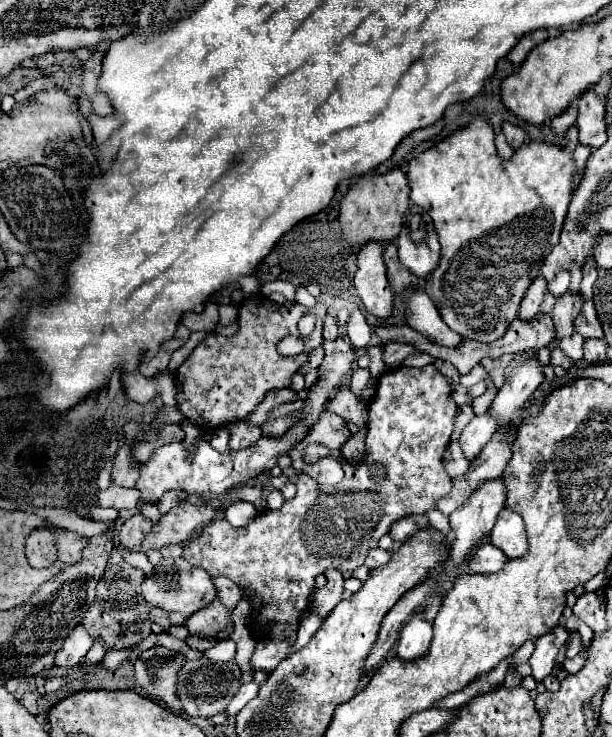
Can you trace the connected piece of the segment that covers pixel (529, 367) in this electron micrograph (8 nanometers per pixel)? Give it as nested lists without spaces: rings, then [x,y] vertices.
[[[537,356],[527,358],[523,364],[511,370],[509,378],[505,380],[503,388],[499,390],[495,402],[491,404],[489,412],[501,420],[501,424],[513,422],[517,412],[521,412],[523,404],[533,398],[535,390],[545,382],[543,366]]]

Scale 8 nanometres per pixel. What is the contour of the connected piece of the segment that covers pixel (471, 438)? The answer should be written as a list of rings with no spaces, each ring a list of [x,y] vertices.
[[[487,412],[483,416],[475,416],[465,426],[465,430],[459,438],[459,444],[461,444],[467,460],[475,460],[479,456],[479,452],[491,440],[495,430],[499,430],[499,426],[495,426],[495,422],[491,422],[491,418],[487,418]]]

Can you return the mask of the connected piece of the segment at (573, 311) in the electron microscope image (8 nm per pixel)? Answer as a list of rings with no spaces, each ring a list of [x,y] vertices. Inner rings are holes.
[[[567,290],[561,298],[557,298],[555,308],[551,312],[557,334],[573,334],[573,320],[581,312],[581,306],[583,306],[581,294],[573,294],[571,290]]]

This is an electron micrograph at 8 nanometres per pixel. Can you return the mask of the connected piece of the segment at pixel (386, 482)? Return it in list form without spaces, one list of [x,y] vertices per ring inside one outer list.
[[[427,364],[423,368],[407,368],[407,366],[401,366],[395,370],[389,370],[383,372],[379,378],[379,384],[377,384],[377,392],[375,392],[375,398],[369,402],[369,430],[367,430],[367,440],[365,440],[365,460],[359,462],[359,464],[349,464],[341,458],[341,464],[343,464],[343,470],[345,470],[345,478],[343,482],[335,484],[335,486],[319,486],[313,478],[309,478],[307,474],[301,474],[297,478],[297,494],[293,500],[285,500],[285,504],[279,508],[279,510],[267,510],[265,514],[257,514],[249,524],[247,528],[235,528],[231,526],[227,520],[213,520],[209,522],[201,534],[197,534],[195,538],[189,540],[187,544],[187,554],[185,554],[185,560],[193,566],[201,566],[203,570],[207,570],[209,574],[223,574],[227,576],[229,580],[233,580],[241,590],[243,590],[243,598],[249,600],[251,604],[251,618],[253,622],[257,624],[267,624],[269,632],[265,634],[265,638],[269,640],[275,640],[275,642],[283,642],[287,640],[289,644],[293,644],[297,640],[297,630],[299,630],[299,622],[305,614],[305,610],[309,608],[311,604],[311,596],[315,594],[315,576],[317,574],[323,574],[323,570],[329,570],[331,566],[335,566],[335,570],[341,570],[341,572],[347,572],[347,570],[355,570],[359,566],[363,566],[363,560],[367,556],[367,552],[371,548],[377,546],[379,538],[383,534],[389,532],[391,524],[399,518],[405,518],[405,516],[411,516],[411,514],[423,514],[425,510],[429,508],[435,508],[435,502],[437,498],[445,496],[449,490],[451,490],[451,478],[449,474],[445,472],[445,466],[443,466],[443,454],[447,450],[447,444],[449,444],[449,438],[451,438],[451,432],[453,432],[453,422],[455,422],[455,414],[457,414],[457,404],[453,402],[451,398],[451,384],[447,382],[447,378],[435,368],[435,364]]]

